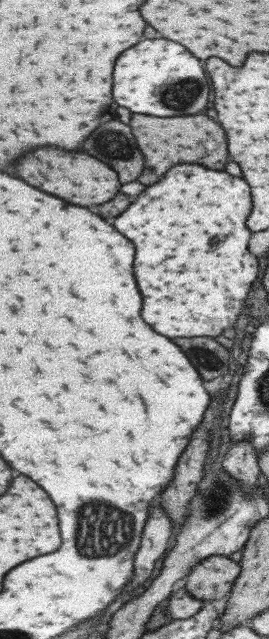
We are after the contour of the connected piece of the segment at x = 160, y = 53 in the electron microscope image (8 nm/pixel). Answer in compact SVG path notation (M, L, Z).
M166 38L144 40L136 48L130 48L128 52L124 52L124 56L120 56L120 64L116 64L114 96L120 106L124 106L136 114L150 114L150 116L160 116L160 118L192 116L192 114L202 112L210 104L210 78L206 76L206 70L204 70L204 64L200 62L200 58L192 56L192 52L186 46L182 46L174 40L166 40Z

